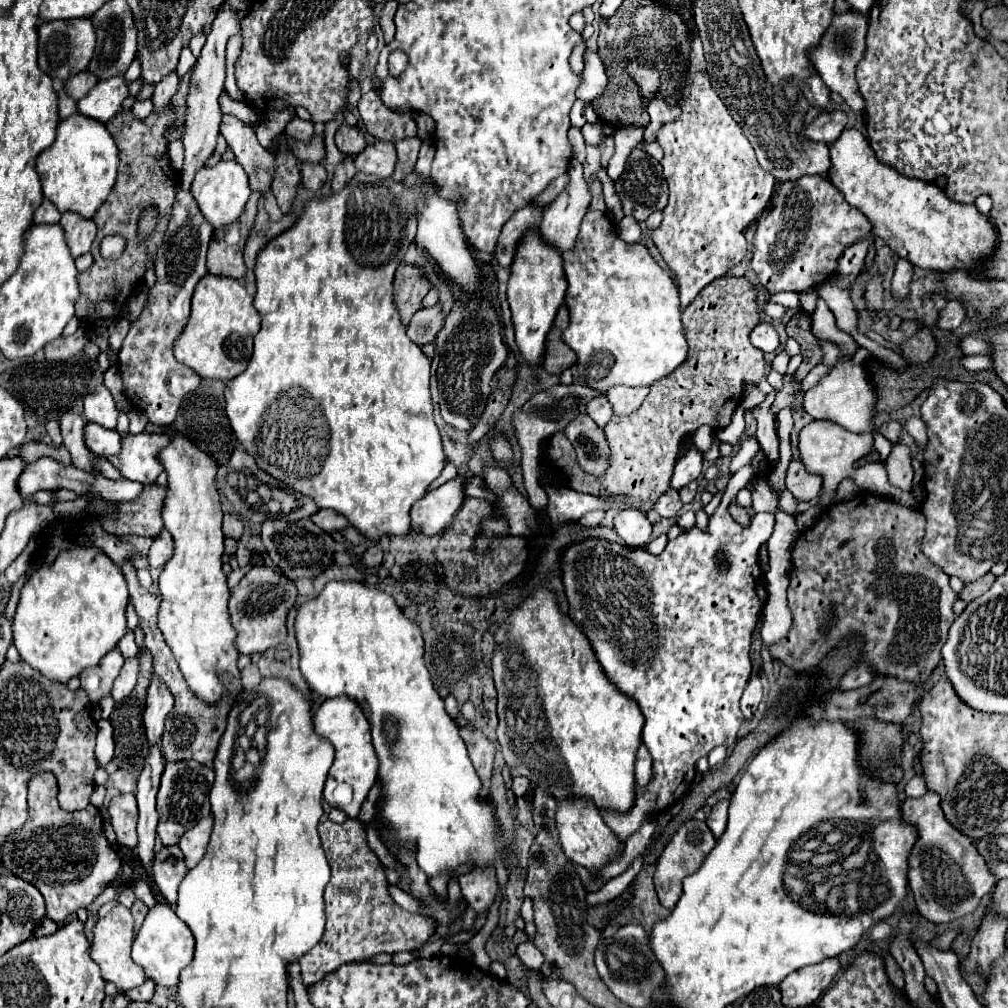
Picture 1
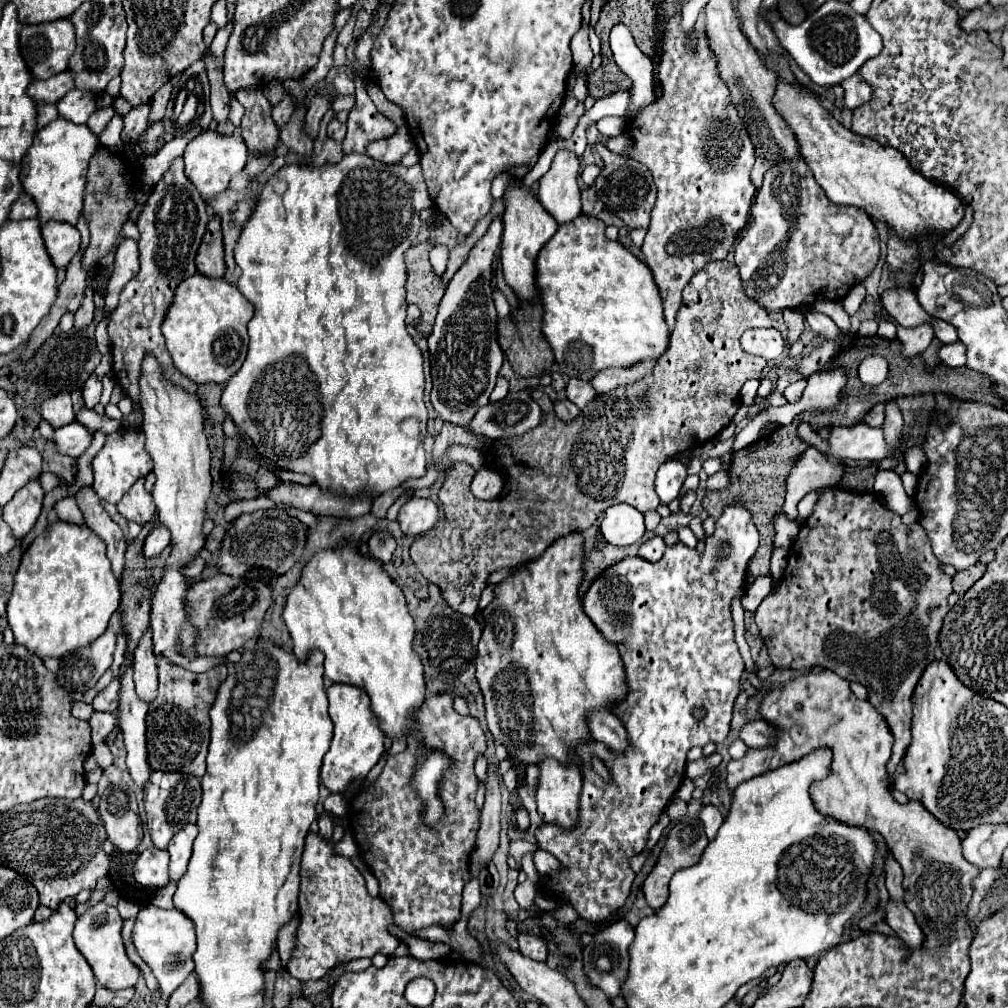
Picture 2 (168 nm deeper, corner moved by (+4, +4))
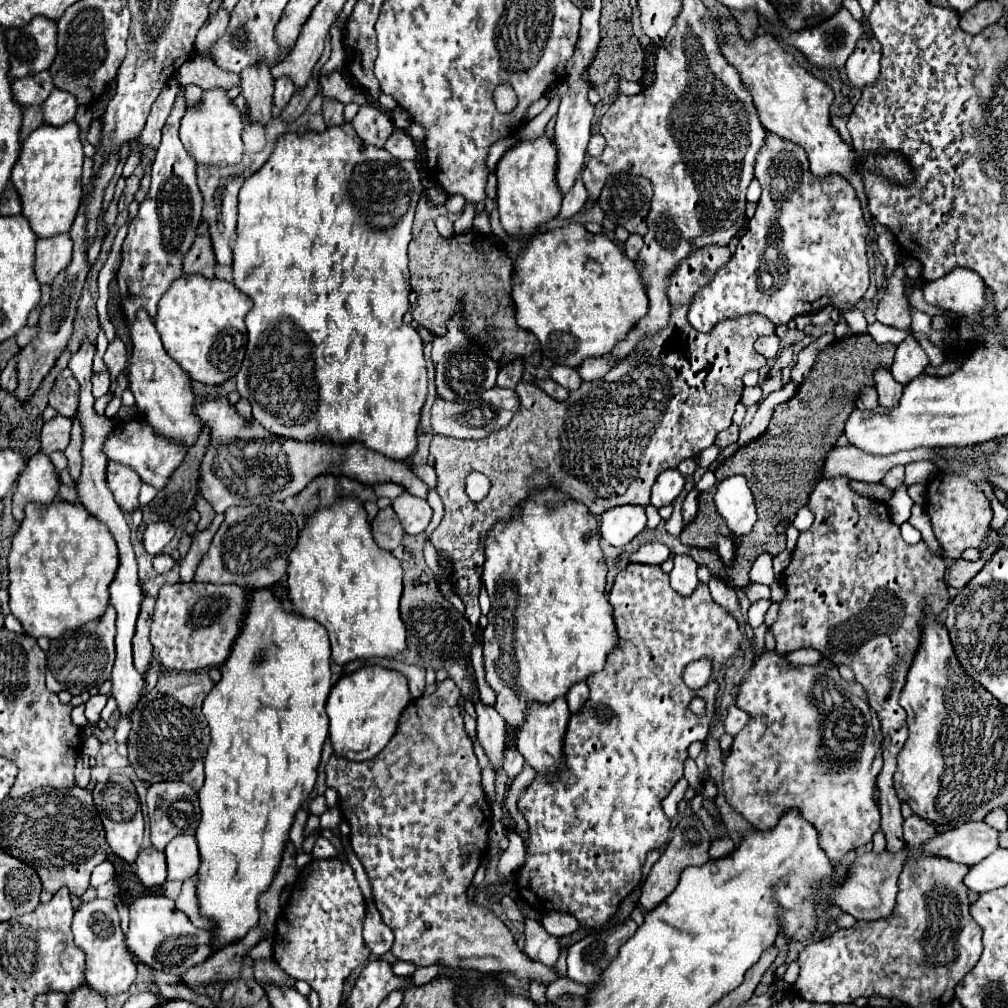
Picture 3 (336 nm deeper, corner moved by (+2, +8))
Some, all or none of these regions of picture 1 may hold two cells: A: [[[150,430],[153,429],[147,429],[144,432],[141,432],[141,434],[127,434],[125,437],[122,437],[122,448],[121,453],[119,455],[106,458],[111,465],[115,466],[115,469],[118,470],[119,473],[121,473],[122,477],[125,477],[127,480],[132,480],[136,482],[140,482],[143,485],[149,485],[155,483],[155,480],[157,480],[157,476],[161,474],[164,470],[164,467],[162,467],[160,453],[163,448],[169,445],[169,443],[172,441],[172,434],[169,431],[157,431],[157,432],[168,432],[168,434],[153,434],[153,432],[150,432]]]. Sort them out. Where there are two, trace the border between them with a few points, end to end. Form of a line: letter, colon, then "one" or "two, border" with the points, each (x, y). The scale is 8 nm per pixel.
A: one

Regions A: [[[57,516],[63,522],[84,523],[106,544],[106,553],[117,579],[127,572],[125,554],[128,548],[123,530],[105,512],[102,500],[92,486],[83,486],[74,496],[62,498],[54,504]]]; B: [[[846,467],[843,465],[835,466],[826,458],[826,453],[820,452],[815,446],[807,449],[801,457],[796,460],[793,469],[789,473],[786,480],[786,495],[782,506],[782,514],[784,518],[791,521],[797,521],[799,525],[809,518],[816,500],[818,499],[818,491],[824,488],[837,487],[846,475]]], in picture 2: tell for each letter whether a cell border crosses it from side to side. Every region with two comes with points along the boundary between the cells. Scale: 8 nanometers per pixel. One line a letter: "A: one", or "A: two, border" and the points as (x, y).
A: two, border (74, 496), (73, 498), (80, 509), (84, 522)
B: two, border (817, 491), (810, 491), (797, 504), (796, 520)

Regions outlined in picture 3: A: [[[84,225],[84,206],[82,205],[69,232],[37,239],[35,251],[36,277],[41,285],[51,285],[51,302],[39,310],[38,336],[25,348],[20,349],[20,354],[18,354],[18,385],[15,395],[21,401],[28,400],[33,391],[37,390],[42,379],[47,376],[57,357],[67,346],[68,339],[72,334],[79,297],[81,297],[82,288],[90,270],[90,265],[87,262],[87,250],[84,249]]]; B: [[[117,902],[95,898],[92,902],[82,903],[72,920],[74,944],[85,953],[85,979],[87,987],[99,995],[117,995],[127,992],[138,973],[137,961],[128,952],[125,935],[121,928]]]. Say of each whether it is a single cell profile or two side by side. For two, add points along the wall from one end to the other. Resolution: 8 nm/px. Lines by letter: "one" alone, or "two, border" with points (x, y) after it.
A: two, border (68, 232), (73, 243), (70, 262), (52, 280), (51, 284)
B: one

